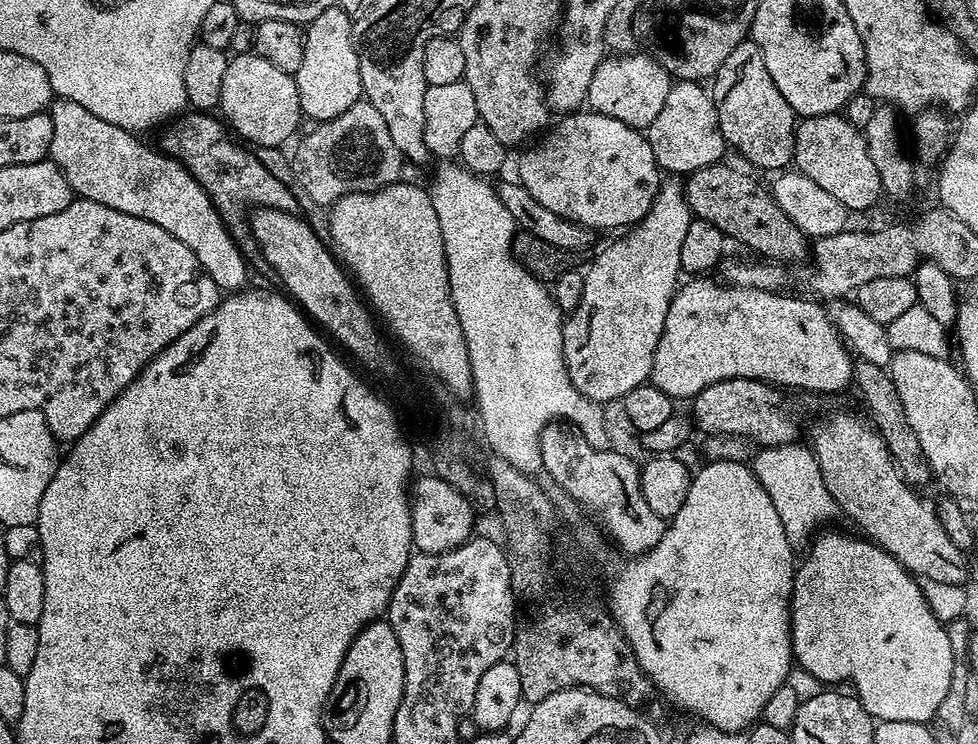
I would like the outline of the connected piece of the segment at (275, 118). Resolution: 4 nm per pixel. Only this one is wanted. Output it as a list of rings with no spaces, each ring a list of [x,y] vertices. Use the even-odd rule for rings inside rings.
[[[233,55],[226,66],[219,111],[224,112],[227,127],[241,141],[257,144],[252,145],[257,149],[276,148],[295,134],[302,121],[296,77],[286,70],[278,70],[278,66],[266,62],[266,58],[261,56]]]

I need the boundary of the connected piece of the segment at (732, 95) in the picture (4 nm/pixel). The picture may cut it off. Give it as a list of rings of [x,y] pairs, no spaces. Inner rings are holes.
[[[751,38],[734,46],[730,58],[722,62],[710,84],[712,99],[718,110],[718,126],[729,149],[741,152],[758,168],[784,170],[793,163],[796,155],[796,125],[798,117],[790,102],[782,98],[766,62],[762,50]],[[713,83],[713,84],[712,84]]]

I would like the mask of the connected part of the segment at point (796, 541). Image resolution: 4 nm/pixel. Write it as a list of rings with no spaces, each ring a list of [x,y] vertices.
[[[800,442],[779,444],[773,448],[761,447],[753,455],[750,467],[758,482],[762,482],[762,490],[770,494],[770,502],[774,502],[778,518],[782,518],[782,530],[786,530],[786,538],[792,545],[807,545],[813,535],[812,527],[819,520],[837,515],[836,503],[834,498],[830,498],[830,490],[826,490],[826,482],[822,482],[822,470],[818,470],[811,447],[804,445],[803,448]]]

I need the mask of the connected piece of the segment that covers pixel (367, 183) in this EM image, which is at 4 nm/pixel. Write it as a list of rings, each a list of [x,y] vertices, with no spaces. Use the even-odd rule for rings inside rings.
[[[361,98],[350,110],[338,114],[338,118],[319,121],[313,128],[316,129],[296,148],[296,180],[300,183],[299,191],[304,191],[314,203],[331,206],[346,194],[376,192],[401,179],[400,171],[406,167],[406,161],[390,139],[390,126],[386,126],[382,114],[374,110],[370,101]]]

